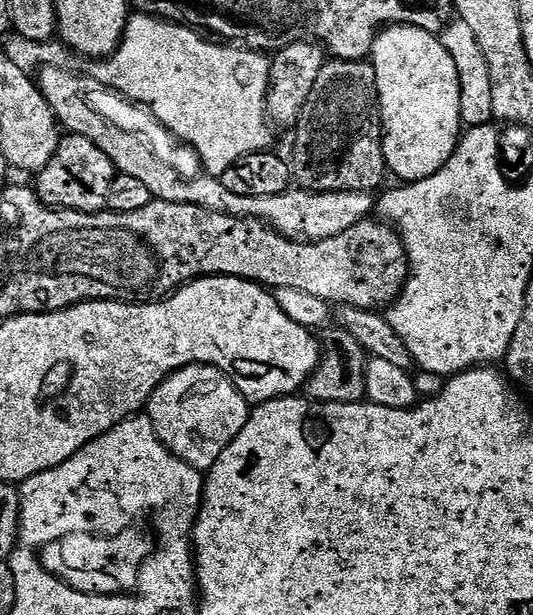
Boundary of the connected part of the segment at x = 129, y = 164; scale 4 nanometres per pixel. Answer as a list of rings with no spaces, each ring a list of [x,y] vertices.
[[[47,65],[37,72],[36,82],[63,132],[88,137],[88,141],[92,141],[92,145],[96,145],[96,149],[100,149],[100,153],[104,153],[104,157],[112,161],[117,174],[140,180],[154,199],[176,205],[196,205],[209,211],[224,211],[240,219],[261,219],[285,239],[300,243],[319,243],[328,237],[336,237],[336,233],[344,233],[344,229],[352,229],[352,225],[362,219],[371,218],[375,210],[375,196],[364,191],[320,193],[291,189],[276,197],[236,197],[236,193],[228,193],[228,189],[224,189],[221,178],[213,175],[202,173],[199,174],[199,179],[182,179],[172,164],[165,163],[150,148],[148,140],[141,139],[136,132],[125,131],[98,115],[93,105],[86,100],[86,91],[82,88],[81,81],[70,69]]]

